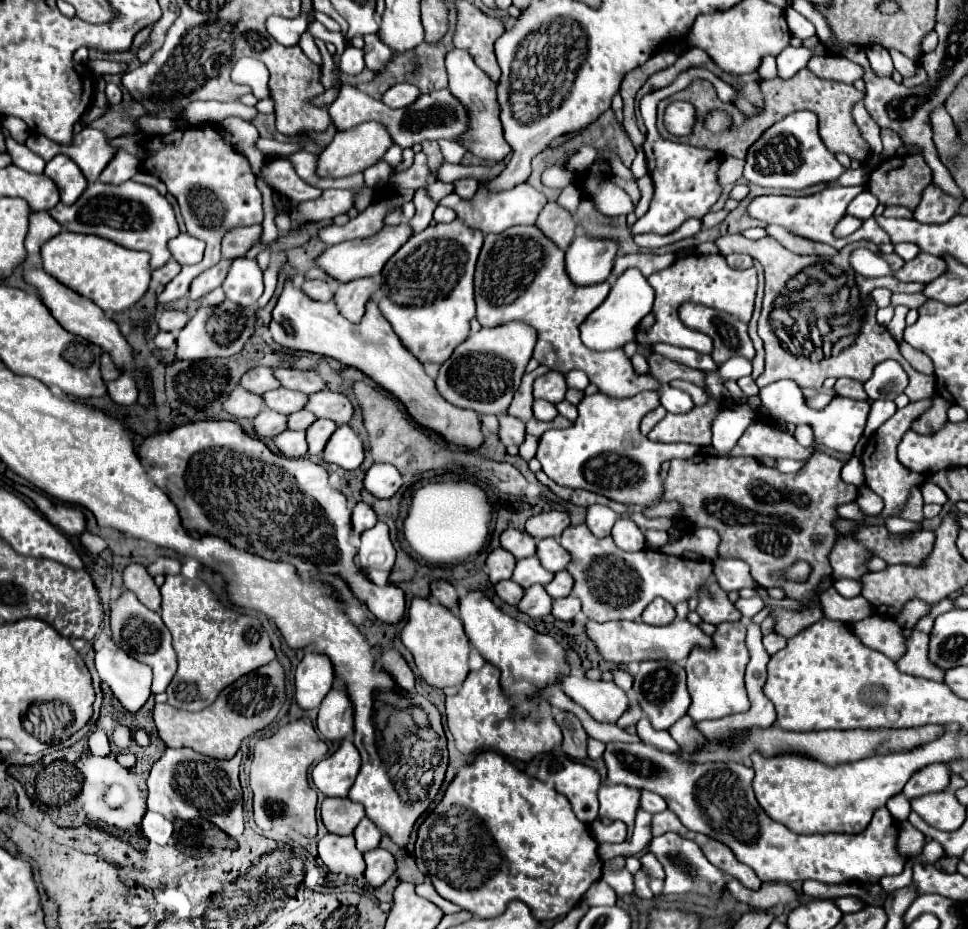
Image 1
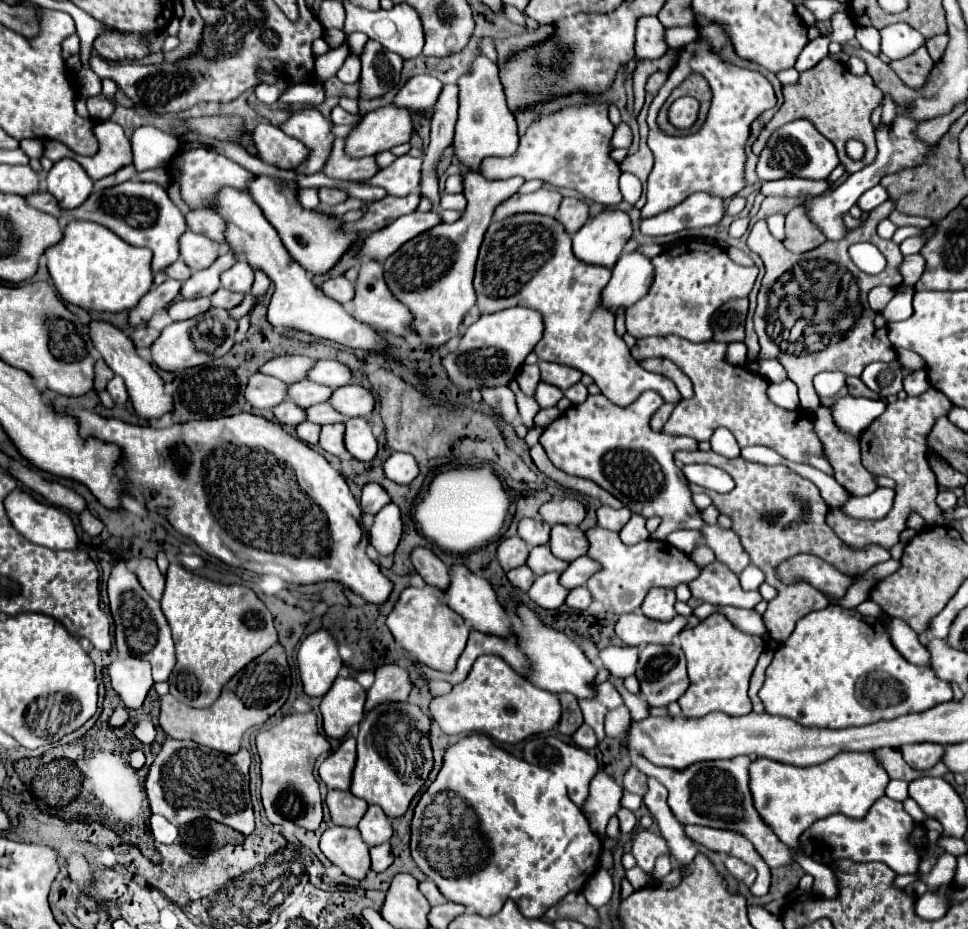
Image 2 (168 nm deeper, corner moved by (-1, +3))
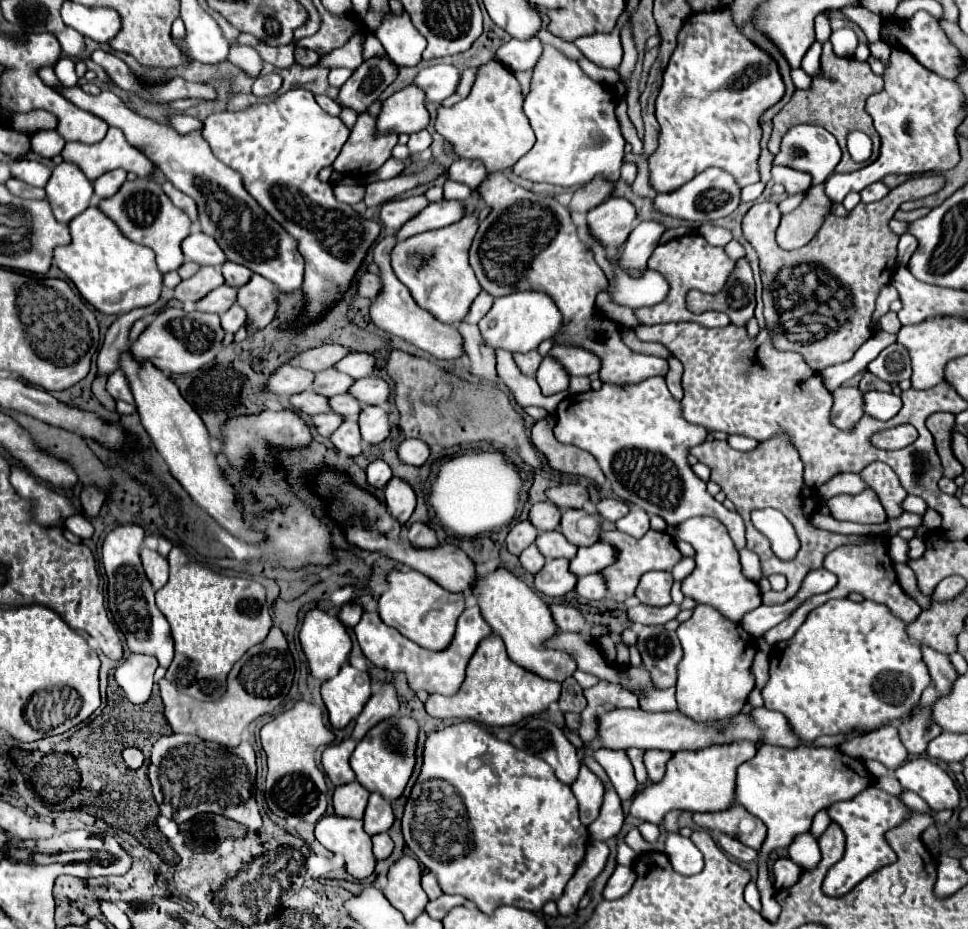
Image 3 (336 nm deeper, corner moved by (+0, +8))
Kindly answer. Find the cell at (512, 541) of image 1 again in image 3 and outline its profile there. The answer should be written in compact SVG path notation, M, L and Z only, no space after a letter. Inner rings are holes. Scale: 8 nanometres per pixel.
M538 502L530 508L530 522L534 522L534 526L538 526L540 532L556 530L560 518L562 518L562 510L552 502Z

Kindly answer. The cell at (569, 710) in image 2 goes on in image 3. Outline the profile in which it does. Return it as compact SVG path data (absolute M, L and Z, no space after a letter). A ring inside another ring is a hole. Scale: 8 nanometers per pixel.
M574 678L562 682L562 694L558 698L558 706L562 712L582 712L586 708L584 692Z

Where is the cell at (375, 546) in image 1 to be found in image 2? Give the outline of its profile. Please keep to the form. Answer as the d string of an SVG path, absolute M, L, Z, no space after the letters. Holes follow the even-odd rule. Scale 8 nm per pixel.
M389 503L383 507L373 521L371 527L371 547L377 551L377 555L393 555L399 539L401 539L401 517L399 517L399 507Z

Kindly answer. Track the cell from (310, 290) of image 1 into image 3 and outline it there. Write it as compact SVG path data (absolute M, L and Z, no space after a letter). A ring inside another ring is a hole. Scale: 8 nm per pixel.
M360 272L358 274L358 294L366 298L376 298L382 292L382 282L378 274Z

